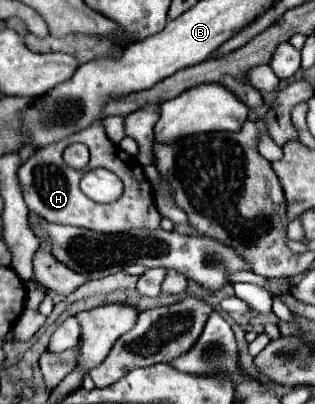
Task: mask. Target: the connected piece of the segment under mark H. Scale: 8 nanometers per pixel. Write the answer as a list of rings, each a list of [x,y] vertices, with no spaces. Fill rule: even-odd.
[[[94,121],[88,129],[82,129],[62,141],[56,141],[52,145],[46,145],[34,151],[28,157],[28,161],[20,167],[18,177],[20,177],[20,187],[22,187],[22,195],[24,195],[28,209],[42,215],[50,223],[76,225],[76,227],[84,227],[96,233],[124,233],[128,229],[158,229],[162,221],[162,215],[152,197],[152,185],[148,183],[144,175],[144,167],[136,161],[136,157],[130,157],[120,147],[108,141],[100,121]],[[76,141],[88,145],[90,149],[90,163],[84,169],[72,169],[64,165],[64,159],[62,159],[62,151]],[[96,167],[104,167],[122,179],[124,195],[122,199],[118,199],[118,203],[98,205],[80,191],[78,183],[82,175]]]

